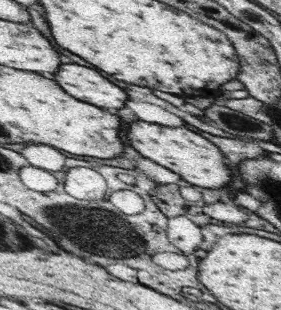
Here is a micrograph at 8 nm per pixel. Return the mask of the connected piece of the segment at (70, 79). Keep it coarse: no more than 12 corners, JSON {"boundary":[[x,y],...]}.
{"boundary":[[63,65],[59,79],[75,99],[121,109],[129,99],[99,71]]}

